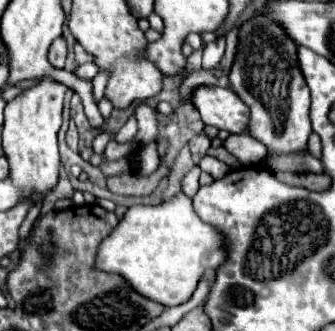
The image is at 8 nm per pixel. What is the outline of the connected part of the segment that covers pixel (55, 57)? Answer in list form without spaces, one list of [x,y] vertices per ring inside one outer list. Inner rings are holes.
[[[58,36],[50,50],[48,50],[48,60],[54,68],[64,68],[64,60],[66,60],[66,52],[68,52],[68,46],[66,46],[66,38],[64,36]]]

